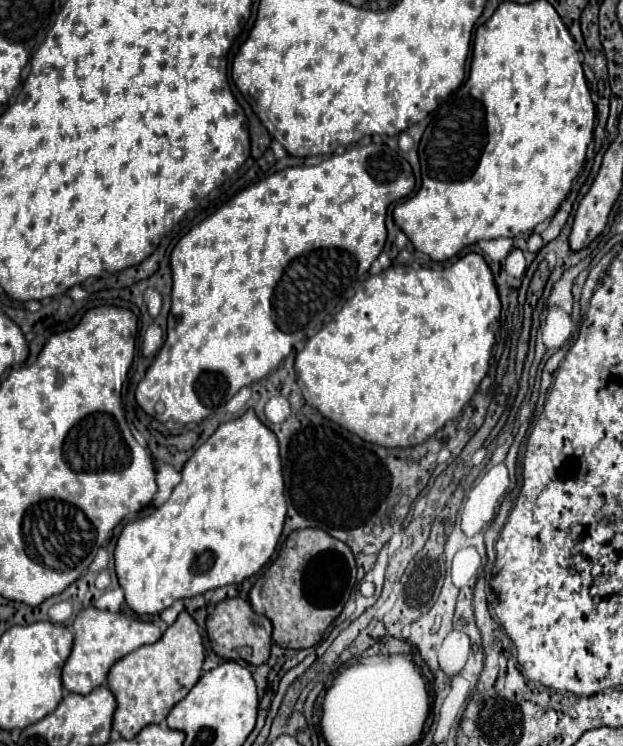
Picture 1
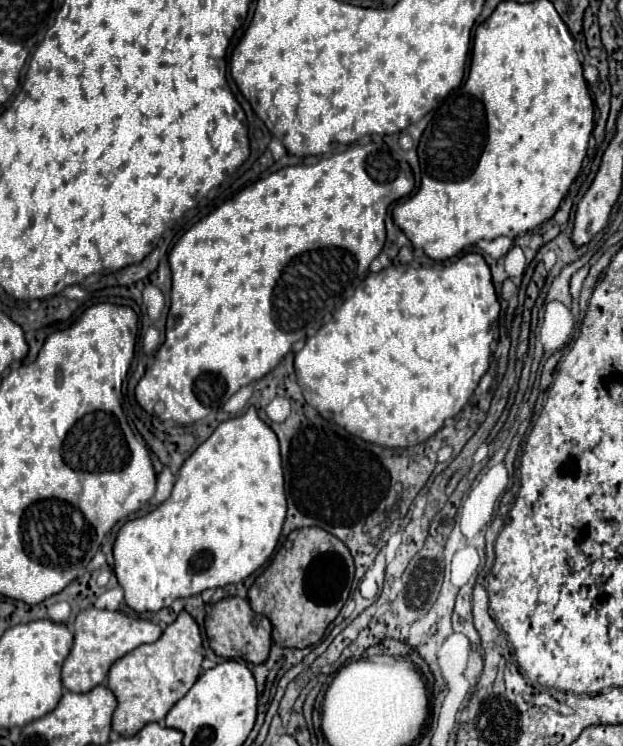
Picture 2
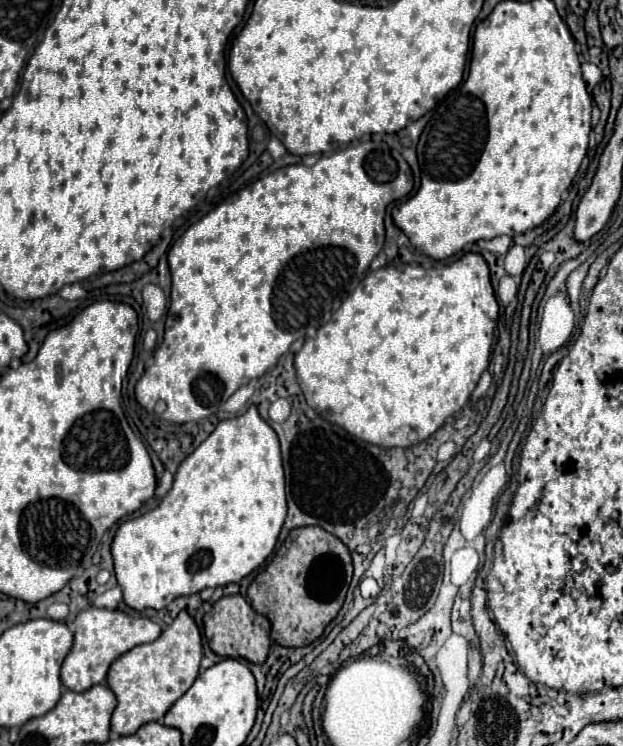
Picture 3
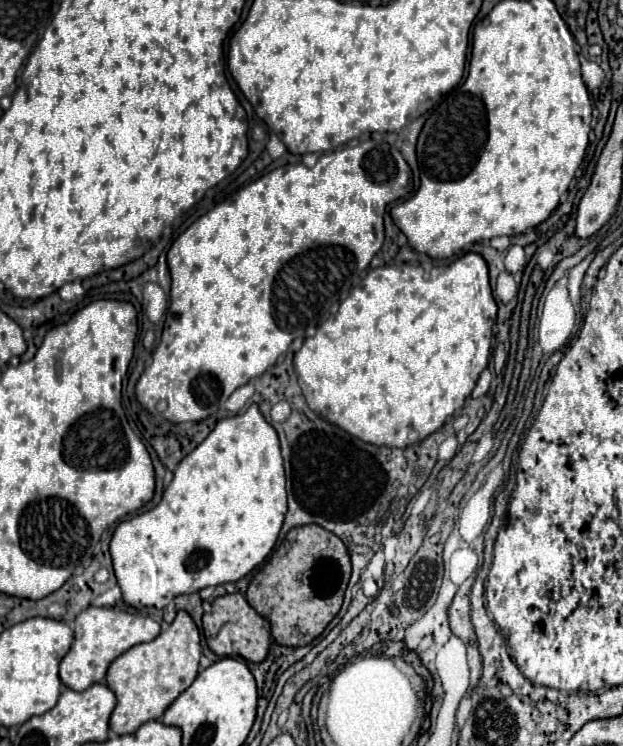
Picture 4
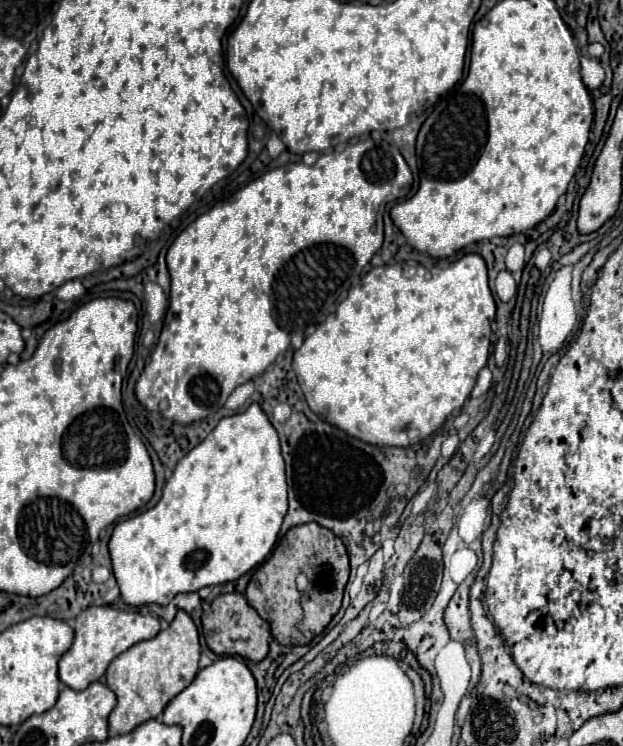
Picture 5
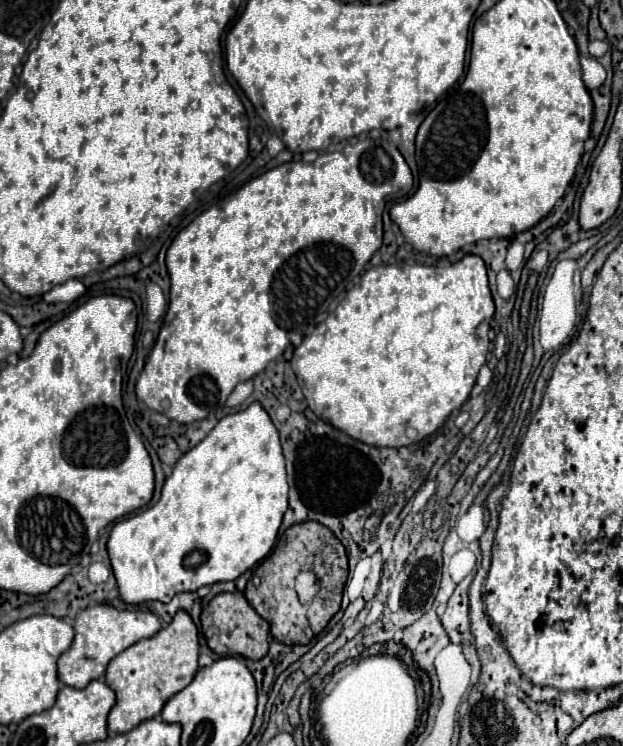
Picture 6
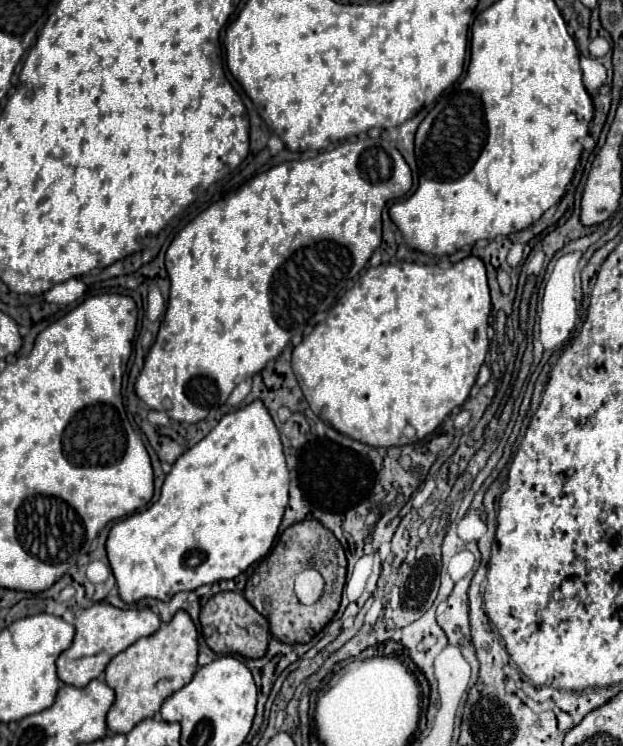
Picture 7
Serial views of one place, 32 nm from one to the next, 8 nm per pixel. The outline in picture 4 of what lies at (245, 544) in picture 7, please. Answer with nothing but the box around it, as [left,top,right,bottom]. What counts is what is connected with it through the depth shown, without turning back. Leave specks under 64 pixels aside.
[110,404,288,608]

